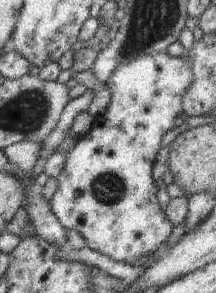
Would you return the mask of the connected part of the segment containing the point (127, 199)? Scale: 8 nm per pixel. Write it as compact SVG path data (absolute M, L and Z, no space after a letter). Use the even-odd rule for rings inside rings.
M166 50L138 56L132 62L115 66L110 80L106 82L106 88L110 89L110 102L103 114L94 117L89 131L77 138L77 144L67 155L57 179L59 188L49 202L58 222L65 229L78 232L92 250L112 260L133 264L156 252L170 238L173 225L160 208L156 196L158 185L152 170L163 136L174 127L174 120L179 114L184 112L182 96L190 88L192 80L194 72L190 70L186 58L171 56Z

